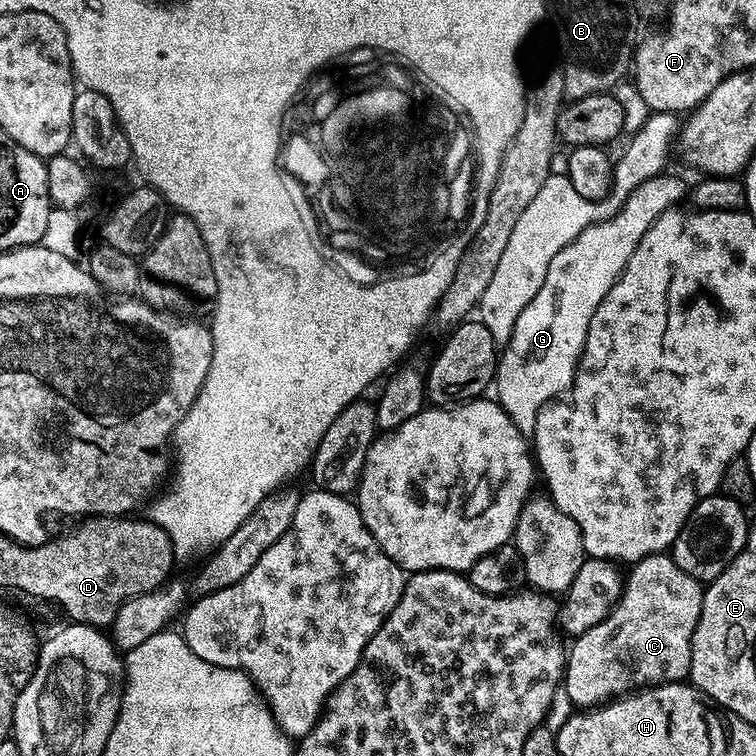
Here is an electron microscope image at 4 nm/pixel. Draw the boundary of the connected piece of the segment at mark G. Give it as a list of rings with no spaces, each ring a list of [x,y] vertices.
[[[661,174],[642,182],[626,198],[624,207],[616,211],[615,216],[608,220],[600,220],[596,224],[591,224],[570,246],[562,246],[554,258],[550,258],[550,266],[546,270],[546,278],[542,286],[538,286],[538,294],[530,298],[530,302],[522,314],[518,314],[518,320],[514,322],[514,328],[508,339],[508,343],[503,345],[496,361],[496,378],[494,381],[495,399],[500,407],[506,410],[506,414],[518,426],[518,430],[525,434],[531,433],[536,426],[538,414],[557,395],[556,390],[569,381],[570,378],[570,360],[568,364],[568,351],[573,354],[581,351],[584,343],[584,334],[587,329],[590,318],[594,310],[602,302],[602,298],[611,290],[612,284],[620,272],[626,266],[630,254],[638,246],[650,228],[653,221],[657,219],[664,211],[667,211],[676,200],[685,199],[686,188],[684,192],[684,180],[680,176],[668,176]]]

